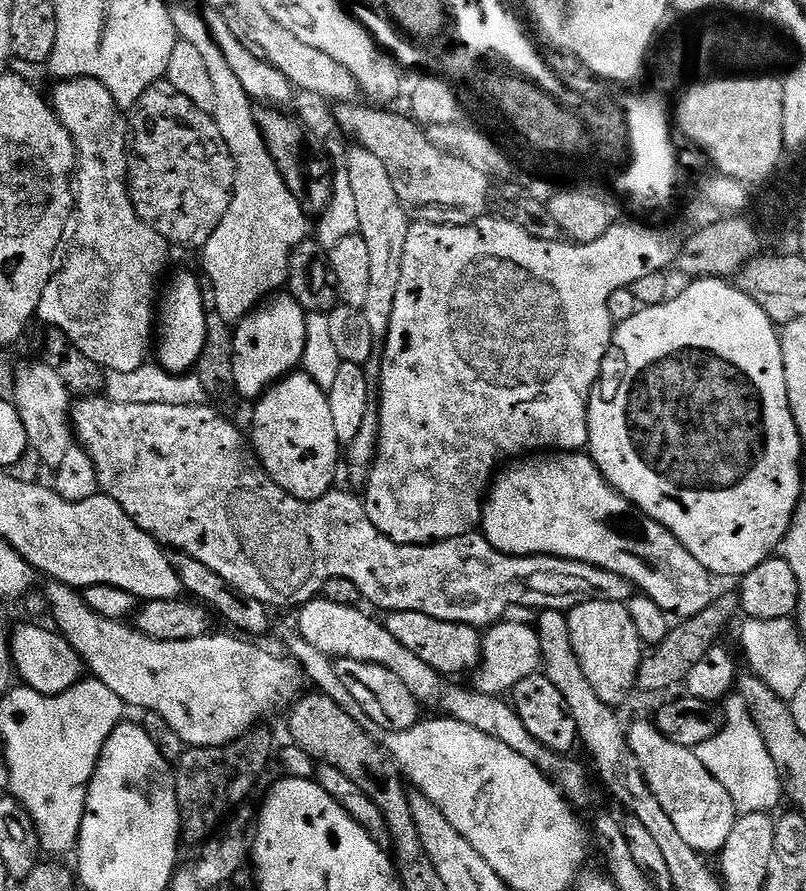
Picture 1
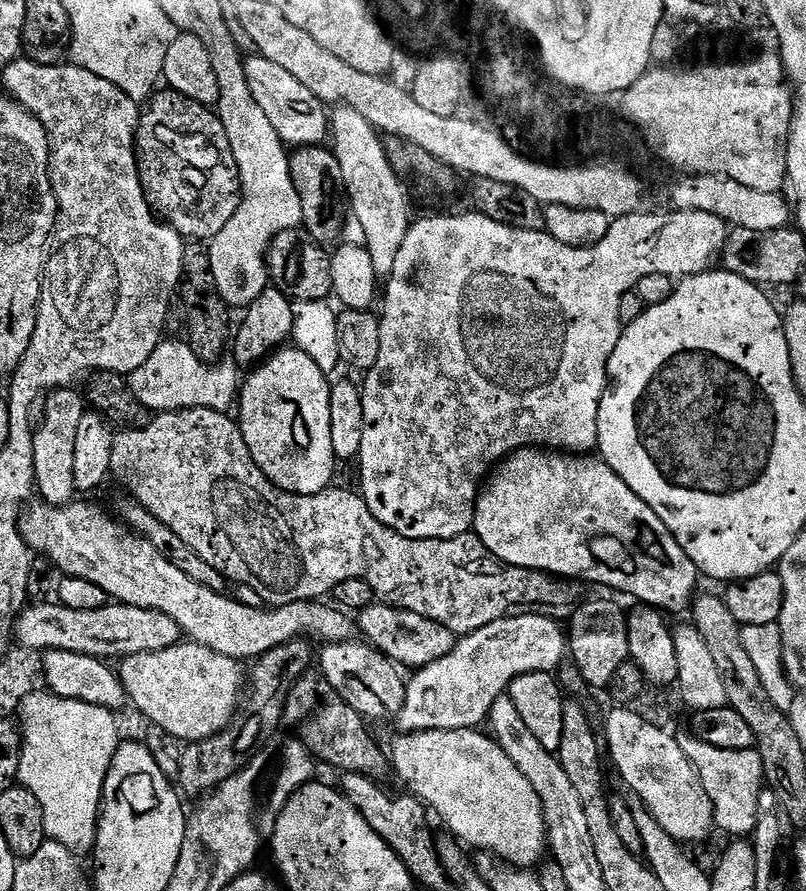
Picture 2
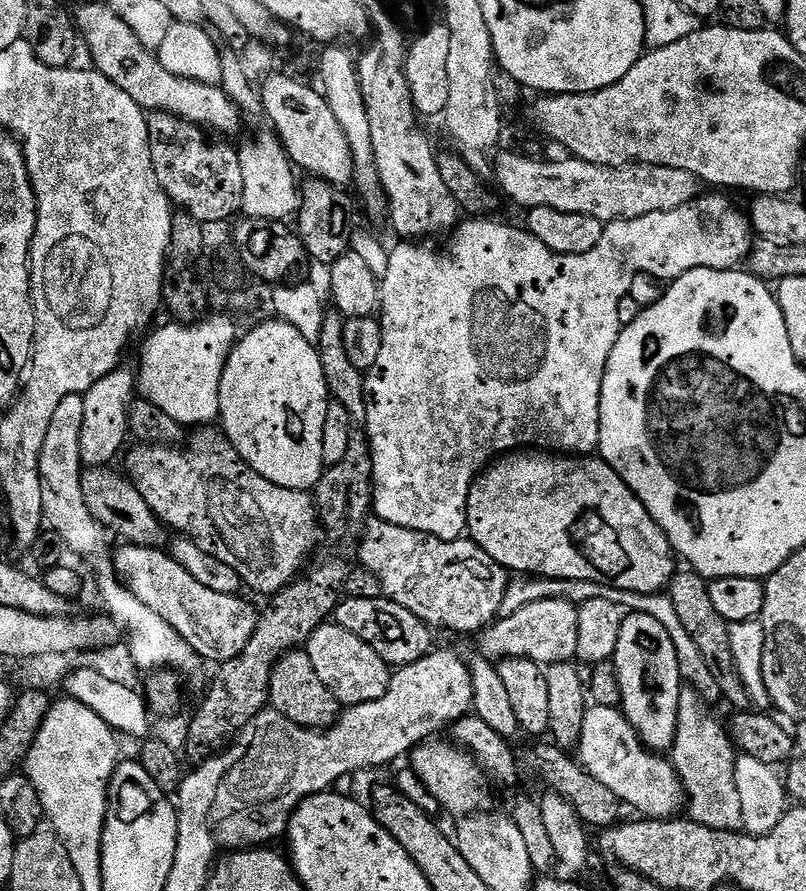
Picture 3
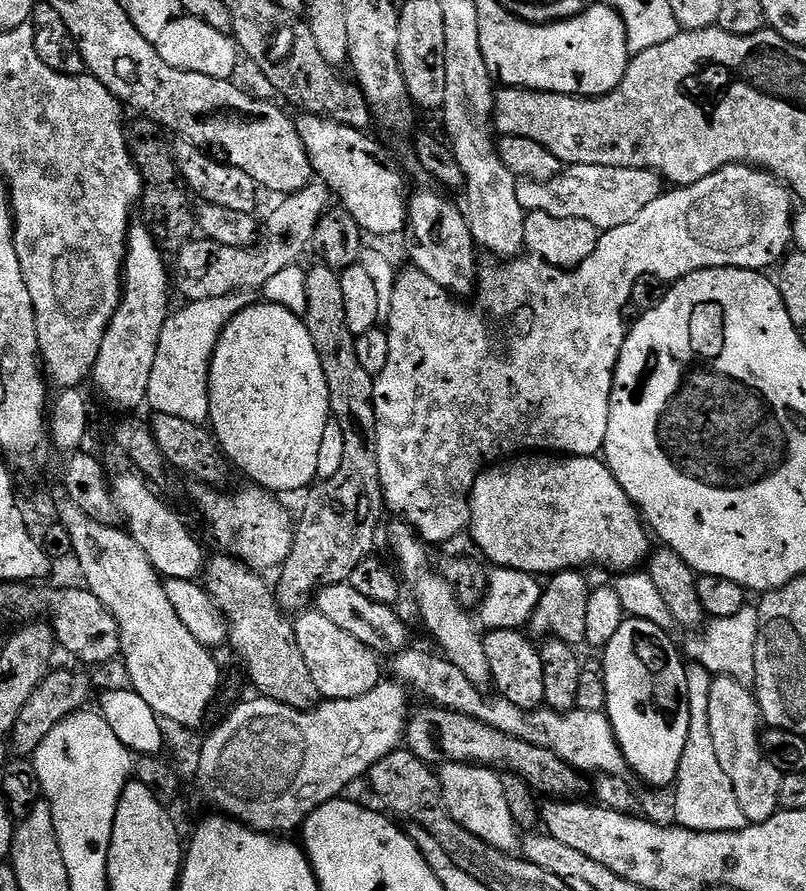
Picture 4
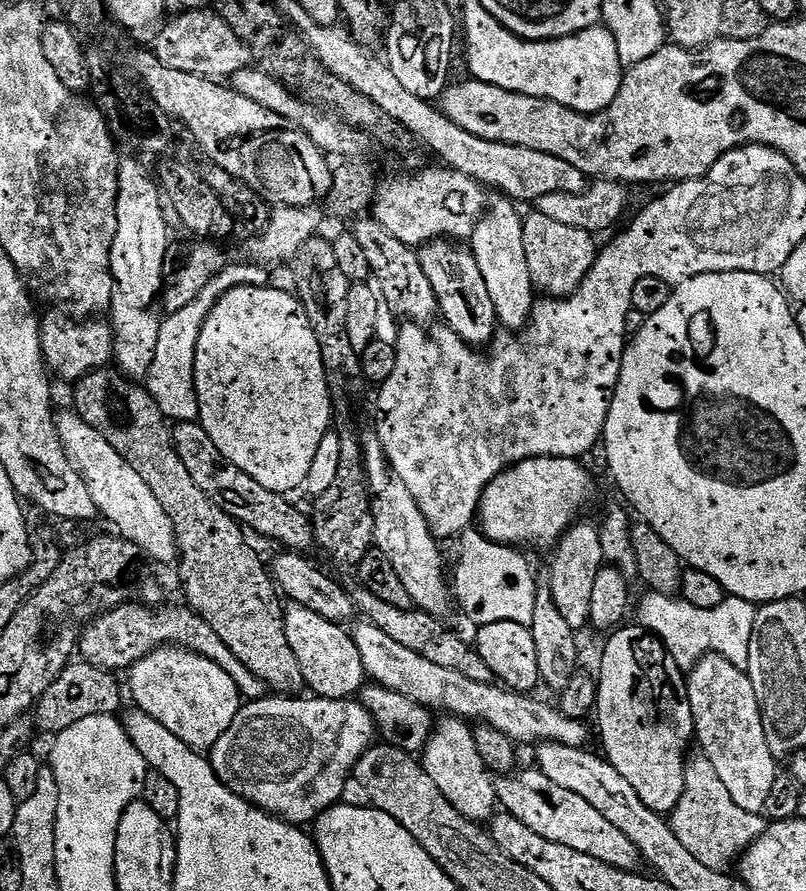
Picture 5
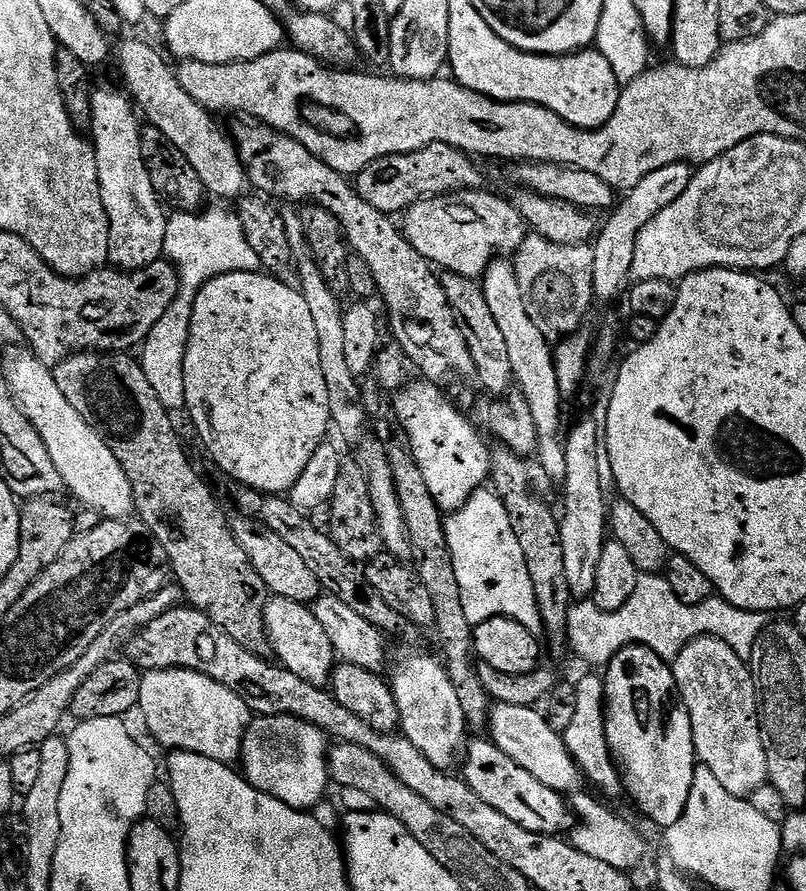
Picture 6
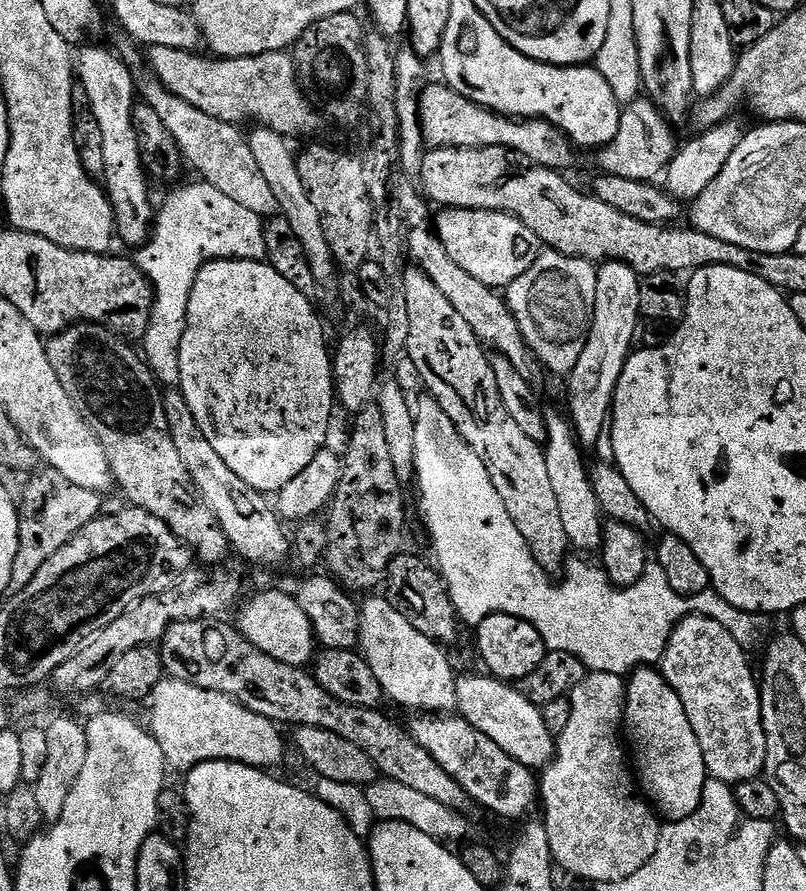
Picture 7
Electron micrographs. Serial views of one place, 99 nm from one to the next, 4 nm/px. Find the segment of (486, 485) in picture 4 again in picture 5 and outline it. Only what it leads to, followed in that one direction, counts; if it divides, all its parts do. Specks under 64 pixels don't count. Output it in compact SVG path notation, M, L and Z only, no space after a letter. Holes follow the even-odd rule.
M539 456L499 472L480 499L478 520L484 523L484 534L517 550L555 549L596 492L591 474L580 464L579 459L566 456Z

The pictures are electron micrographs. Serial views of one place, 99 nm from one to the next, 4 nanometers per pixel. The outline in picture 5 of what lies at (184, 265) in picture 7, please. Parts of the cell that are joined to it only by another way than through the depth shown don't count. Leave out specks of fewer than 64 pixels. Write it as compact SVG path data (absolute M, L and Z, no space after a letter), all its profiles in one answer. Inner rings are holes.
M254 262L247 263L225 265L223 271L206 286L206 290L202 290L202 294L198 294L198 298L190 302L190 306L163 317L158 336L158 350L146 377L146 387L169 421L200 419L200 402L196 393L196 351L204 323L220 301L220 297L231 288L238 288L242 284L263 288L271 281L271 273L267 267Z

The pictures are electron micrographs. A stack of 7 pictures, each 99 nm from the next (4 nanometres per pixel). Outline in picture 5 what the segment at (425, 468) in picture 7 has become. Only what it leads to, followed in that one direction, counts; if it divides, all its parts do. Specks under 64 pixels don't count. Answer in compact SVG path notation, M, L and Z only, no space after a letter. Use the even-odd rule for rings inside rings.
M480 530L463 533L460 542L460 565L456 568L456 580L454 576L454 596L459 611L461 608L476 626L507 620L531 625L538 581L524 557L527 555L507 544L497 543ZM652 592L641 604L639 601L638 612L639 608L639 627L655 632L663 640L681 668L692 669L708 653L729 659L738 668L748 668L752 642L756 634L757 605L746 602L737 596L728 596L722 602L722 606L702 610L683 598L663 596Z

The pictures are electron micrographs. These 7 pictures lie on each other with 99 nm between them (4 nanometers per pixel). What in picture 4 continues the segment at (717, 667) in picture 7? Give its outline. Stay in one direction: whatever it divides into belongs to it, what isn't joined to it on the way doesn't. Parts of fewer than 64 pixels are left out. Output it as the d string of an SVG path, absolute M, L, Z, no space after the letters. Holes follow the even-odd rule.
M716 676L708 707L711 741L716 757L730 778L738 806L751 824L761 824L779 811L778 791L783 773L770 762L762 745L762 717L755 693L728 676Z

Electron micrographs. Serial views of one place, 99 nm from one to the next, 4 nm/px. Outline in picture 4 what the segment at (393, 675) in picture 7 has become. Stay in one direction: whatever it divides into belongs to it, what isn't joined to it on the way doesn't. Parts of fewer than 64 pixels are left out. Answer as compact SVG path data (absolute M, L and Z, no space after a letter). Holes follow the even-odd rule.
M446 764L439 769L438 775L444 795L444 808L454 818L454 822L458 822L458 826L470 830L474 838L480 838L482 842L494 846L494 850L499 852L512 854L521 847L522 836L514 822L514 814L510 814L510 806L506 806L506 794L502 790L499 771L482 768L478 764Z

